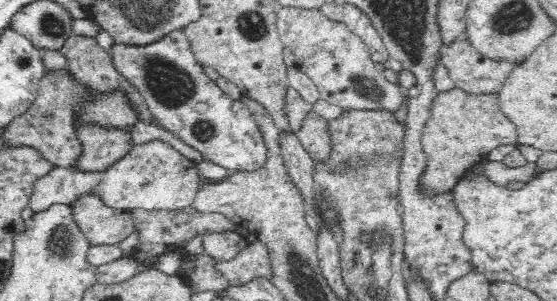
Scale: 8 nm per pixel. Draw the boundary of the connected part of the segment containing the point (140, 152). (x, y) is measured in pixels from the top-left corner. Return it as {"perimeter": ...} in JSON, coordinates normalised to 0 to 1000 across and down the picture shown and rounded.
{"perimeter":[[[268,468],[257,478],[239,478],[232,508],[197,548],[189,575],[185,571],[145,571],[142,558],[127,551],[108,558],[97,551],[88,575],[72,588],[65,601],[59,641],[54,658],[52,691],[59,704],[83,701],[101,678],[129,681],[154,641],[167,641],[174,658],[181,658],[196,691],[217,698],[232,708],[235,698],[325,698],[345,684],[348,658],[359,618],[368,605],[357,565],[350,551],[352,538],[330,522],[321,502],[293,468]]]}

